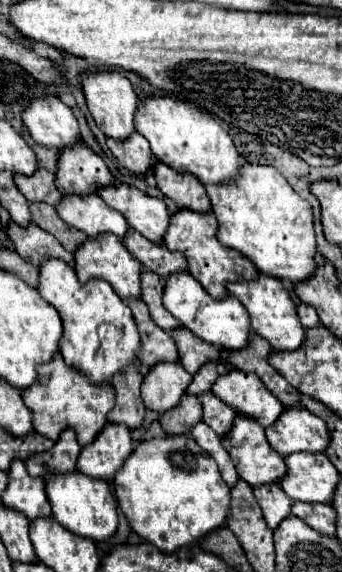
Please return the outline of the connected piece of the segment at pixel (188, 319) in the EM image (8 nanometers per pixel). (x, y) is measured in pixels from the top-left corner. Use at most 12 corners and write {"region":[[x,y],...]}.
{"region":[[188,272],[170,276],[164,306],[204,342],[242,350],[250,314],[214,300]]}

